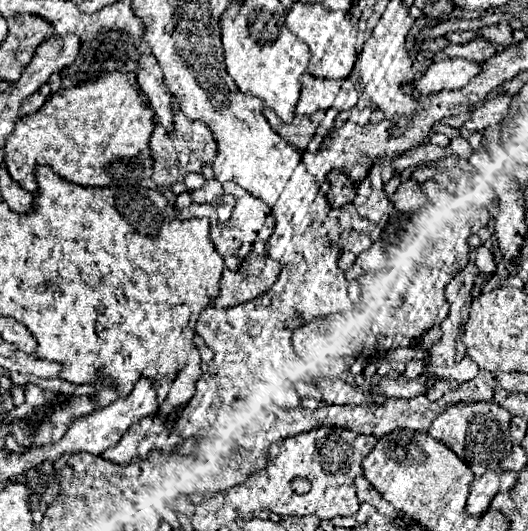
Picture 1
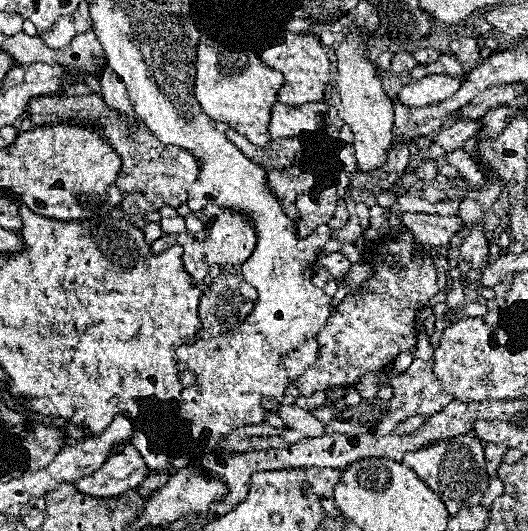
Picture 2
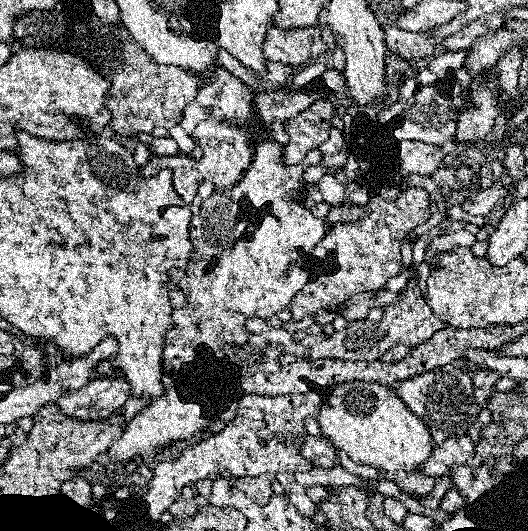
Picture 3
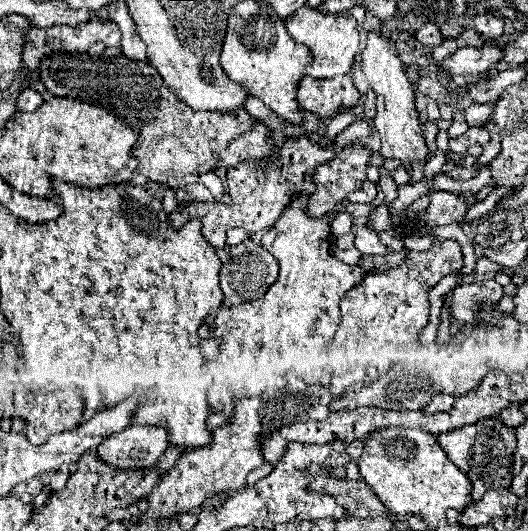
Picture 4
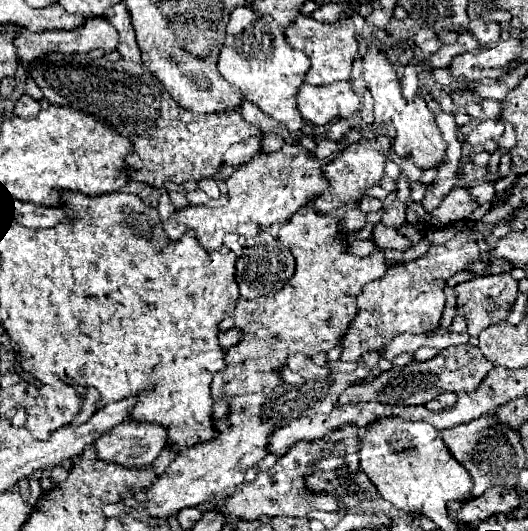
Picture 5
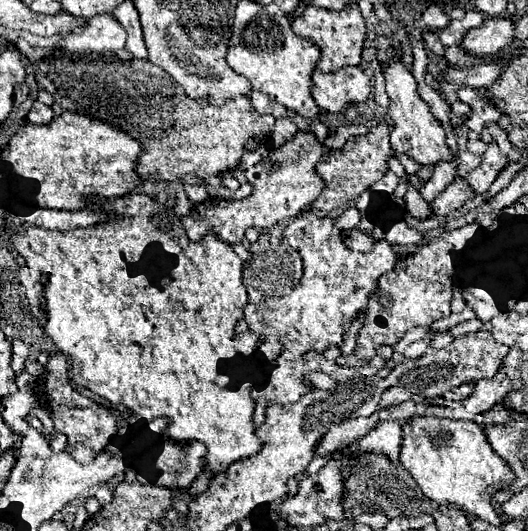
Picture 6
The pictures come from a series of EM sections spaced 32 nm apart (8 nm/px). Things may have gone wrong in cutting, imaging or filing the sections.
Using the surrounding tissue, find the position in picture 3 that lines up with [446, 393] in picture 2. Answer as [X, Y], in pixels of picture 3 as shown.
[435, 319]

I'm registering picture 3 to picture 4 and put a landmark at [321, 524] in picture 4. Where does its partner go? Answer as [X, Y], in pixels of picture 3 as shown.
[280, 476]

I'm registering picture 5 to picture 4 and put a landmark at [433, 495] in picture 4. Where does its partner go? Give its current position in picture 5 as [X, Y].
[435, 489]

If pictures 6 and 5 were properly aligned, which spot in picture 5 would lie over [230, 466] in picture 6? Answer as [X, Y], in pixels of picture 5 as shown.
[187, 453]

